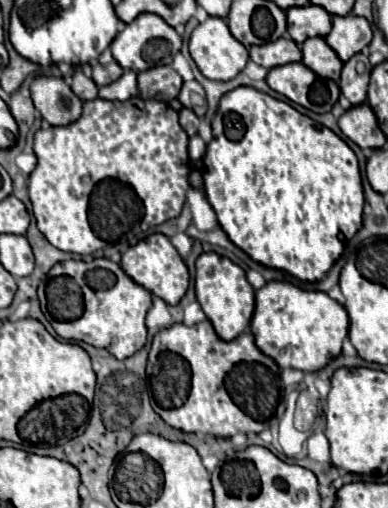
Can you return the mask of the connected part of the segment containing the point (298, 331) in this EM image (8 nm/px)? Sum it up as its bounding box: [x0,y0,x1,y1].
[251,281,349,373]

